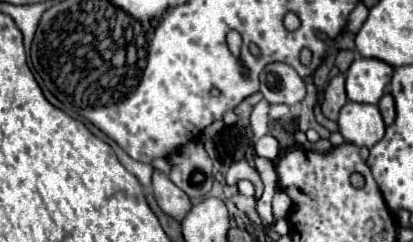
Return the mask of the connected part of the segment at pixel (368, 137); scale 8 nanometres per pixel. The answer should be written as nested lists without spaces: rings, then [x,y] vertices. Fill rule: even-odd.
[[[348,101],[340,109],[338,131],[344,141],[356,143],[358,147],[372,147],[384,137],[384,121],[376,105]]]

